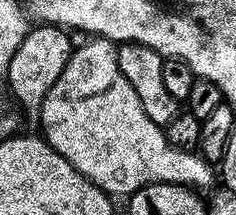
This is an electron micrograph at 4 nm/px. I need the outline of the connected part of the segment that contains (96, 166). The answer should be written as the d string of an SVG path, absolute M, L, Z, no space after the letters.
M92 37L85 41L88 42L81 49L80 46L73 48L64 70L40 104L38 116L44 128L42 136L49 147L58 151L62 159L69 161L81 175L109 195L131 195L141 185L150 183L178 183L204 191L214 181L213 166L195 152L170 147L163 128L155 125L146 111L142 111L142 103L138 95L134 95L134 87L130 87L126 75L122 75L122 67L118 67L117 42L107 41L104 37Z

